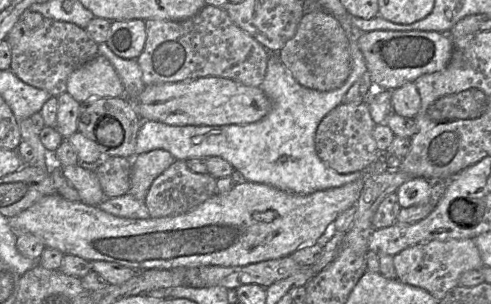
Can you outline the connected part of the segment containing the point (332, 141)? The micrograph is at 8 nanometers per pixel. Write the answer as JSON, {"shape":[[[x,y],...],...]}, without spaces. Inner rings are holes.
{"shape":[[[366,102],[340,104],[319,123],[315,133],[315,150],[318,157],[333,171],[348,174],[365,170],[379,157],[373,137],[375,123]]]}

